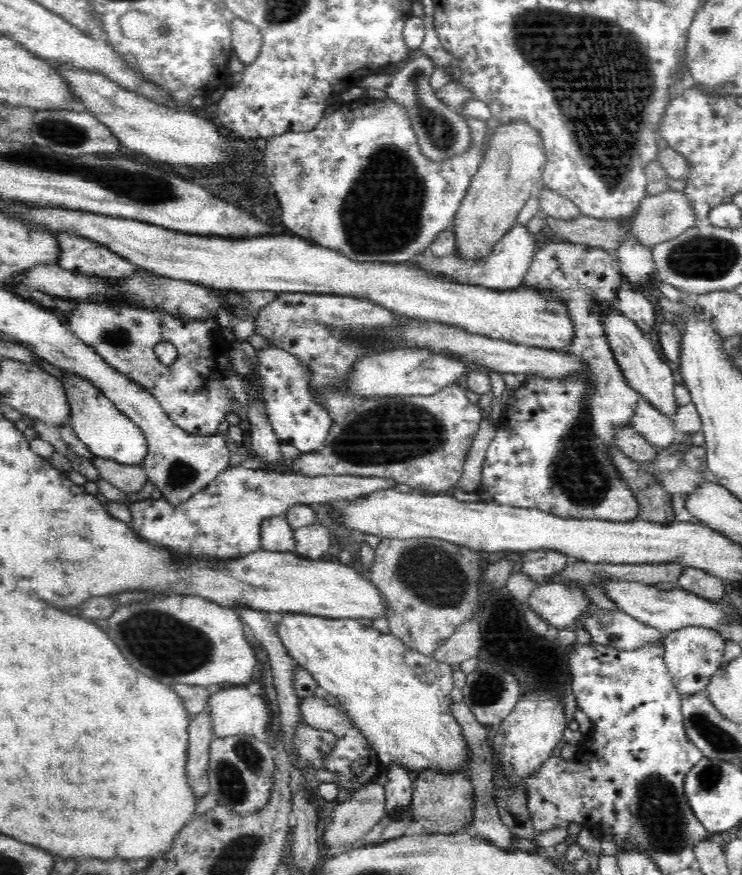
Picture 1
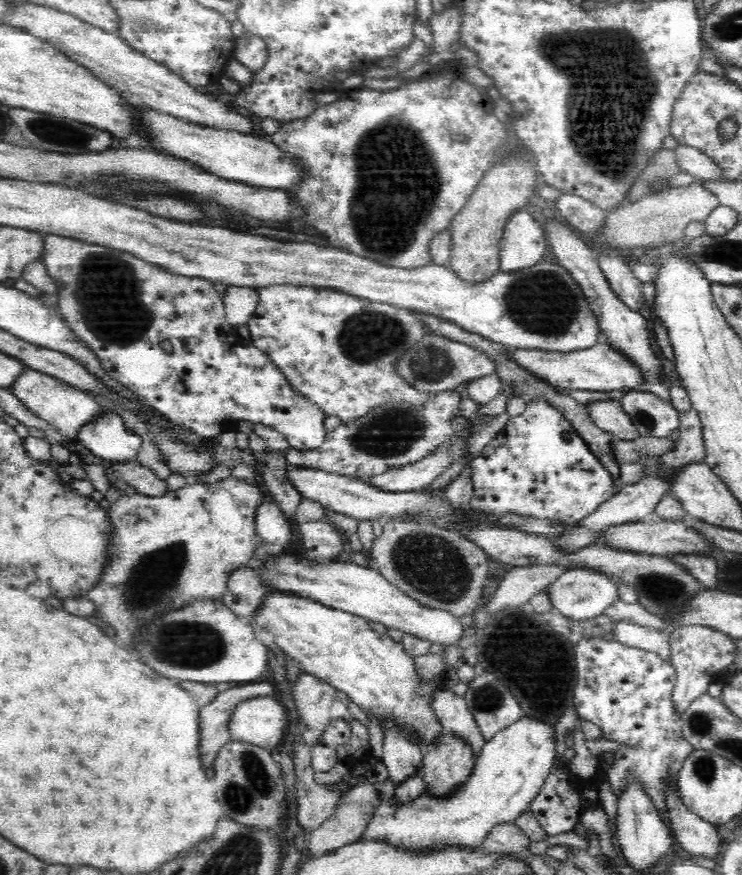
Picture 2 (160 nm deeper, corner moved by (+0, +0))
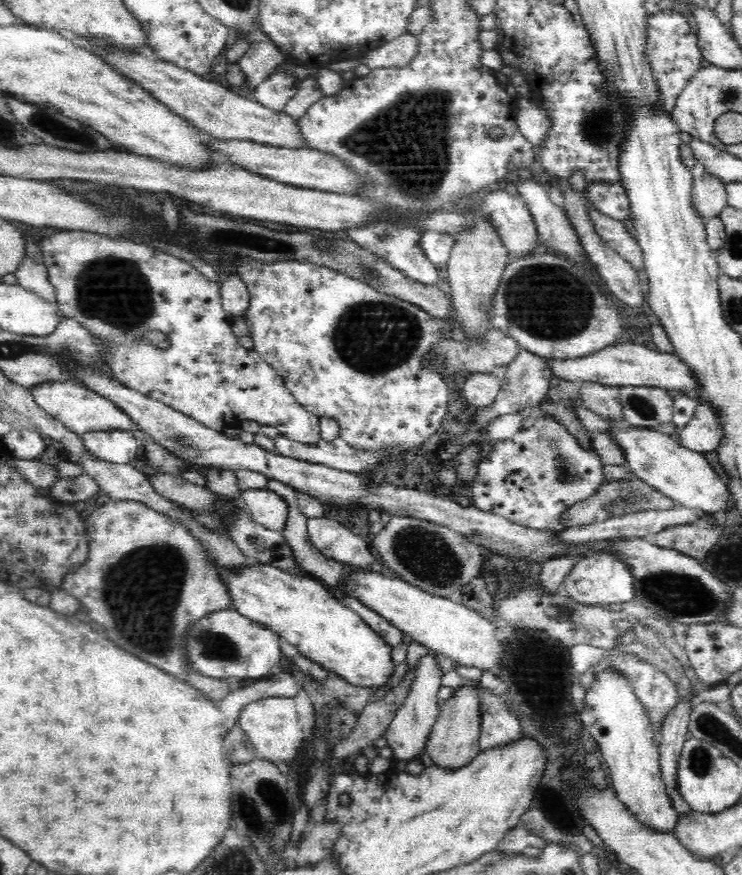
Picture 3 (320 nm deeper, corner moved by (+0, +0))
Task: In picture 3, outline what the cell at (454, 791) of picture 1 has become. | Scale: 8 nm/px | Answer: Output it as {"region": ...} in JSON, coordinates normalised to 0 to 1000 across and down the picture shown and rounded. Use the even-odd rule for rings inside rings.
{"region":[[[617,784],[613,786],[612,793],[600,800],[596,807],[592,807],[590,821],[577,842],[577,853],[573,853],[573,859],[577,859],[577,864],[582,864],[585,873],[590,873],[589,878],[596,878],[596,880],[620,879],[647,862],[644,789],[647,789],[647,784]]]}

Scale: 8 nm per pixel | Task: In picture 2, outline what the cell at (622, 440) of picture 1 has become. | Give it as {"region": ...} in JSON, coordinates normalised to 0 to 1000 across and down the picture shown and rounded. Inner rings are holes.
{"region":[[[803,454],[788,458],[795,478],[803,487],[827,497],[827,503],[852,504],[864,501],[837,459],[829,454]]]}

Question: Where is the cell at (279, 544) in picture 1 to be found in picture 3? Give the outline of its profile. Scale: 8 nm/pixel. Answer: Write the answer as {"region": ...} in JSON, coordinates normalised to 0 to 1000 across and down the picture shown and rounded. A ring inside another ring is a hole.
{"region":[[[346,558],[327,561],[321,570],[345,599],[380,608],[388,592],[388,575],[367,560]]]}

